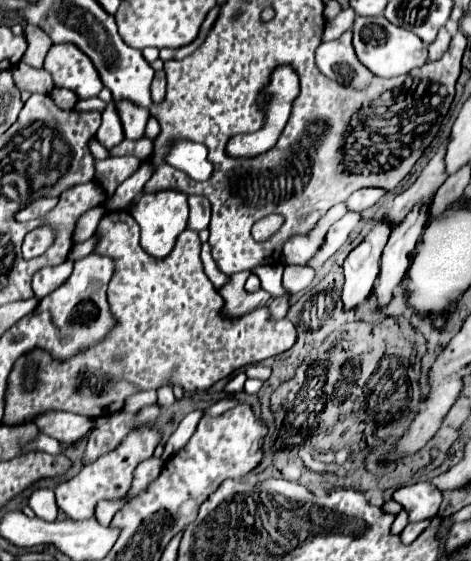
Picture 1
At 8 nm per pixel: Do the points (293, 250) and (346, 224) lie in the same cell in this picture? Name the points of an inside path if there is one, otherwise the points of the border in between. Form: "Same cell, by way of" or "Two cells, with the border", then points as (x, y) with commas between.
Two cells, with the border (306, 266), (306, 263), (312, 259), (316, 251), (322, 246), (329, 228), (347, 212)

